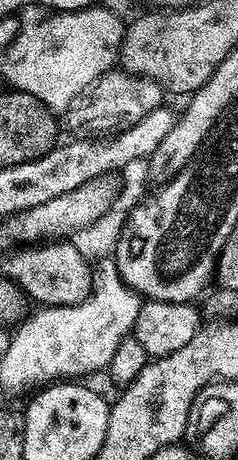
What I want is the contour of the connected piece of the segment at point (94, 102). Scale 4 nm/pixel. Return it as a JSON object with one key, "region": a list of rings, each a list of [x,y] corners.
{"region":[[[114,67],[104,73],[95,83],[91,83],[69,104],[63,114],[63,125],[70,129],[77,139],[100,139],[106,135],[121,133],[124,129],[135,127],[139,119],[151,115],[151,111],[166,104],[166,90],[150,77],[140,77],[135,73],[126,73],[120,67]]]}

